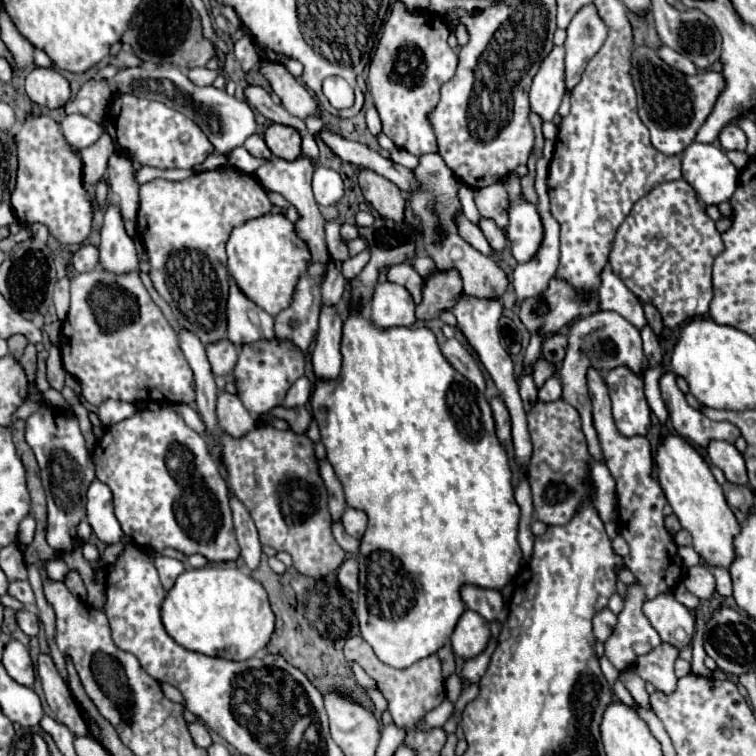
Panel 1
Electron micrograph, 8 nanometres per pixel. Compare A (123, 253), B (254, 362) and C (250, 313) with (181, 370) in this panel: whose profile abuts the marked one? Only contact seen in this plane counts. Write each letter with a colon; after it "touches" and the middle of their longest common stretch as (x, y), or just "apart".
A: touches (115, 272)
B: apart
C: apart

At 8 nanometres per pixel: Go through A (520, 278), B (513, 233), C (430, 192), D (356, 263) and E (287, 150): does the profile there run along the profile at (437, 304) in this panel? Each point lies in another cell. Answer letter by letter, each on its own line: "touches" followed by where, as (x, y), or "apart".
A: apart
B: apart
C: touches (459, 275)
D: apart
E: apart

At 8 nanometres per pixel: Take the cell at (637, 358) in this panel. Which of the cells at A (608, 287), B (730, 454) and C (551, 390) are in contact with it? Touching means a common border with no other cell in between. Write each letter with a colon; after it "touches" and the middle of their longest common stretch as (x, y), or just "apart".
A: touches (622, 316)
B: apart
C: touches (561, 387)

